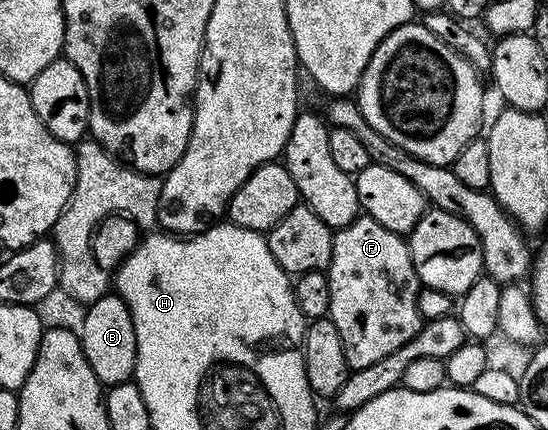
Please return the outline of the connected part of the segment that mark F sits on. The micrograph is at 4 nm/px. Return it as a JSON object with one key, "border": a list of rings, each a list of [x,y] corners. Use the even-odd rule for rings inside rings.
{"border":[[[358,216],[347,227],[334,231],[333,261],[329,263],[327,275],[331,286],[331,306],[327,318],[335,322],[335,330],[339,330],[339,338],[343,338],[343,354],[347,354],[350,369],[372,366],[387,358],[387,354],[395,354],[399,346],[415,338],[423,323],[417,308],[417,296],[423,285],[413,265],[408,239],[402,233],[379,226],[379,222],[370,216]]]}

